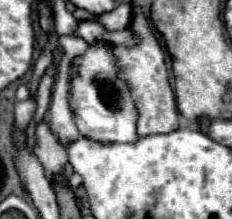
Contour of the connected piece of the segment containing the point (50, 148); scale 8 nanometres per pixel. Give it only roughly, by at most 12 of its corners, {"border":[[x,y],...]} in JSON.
{"border":[[50,123],[36,127],[34,153],[48,177],[62,173],[68,155]]}

